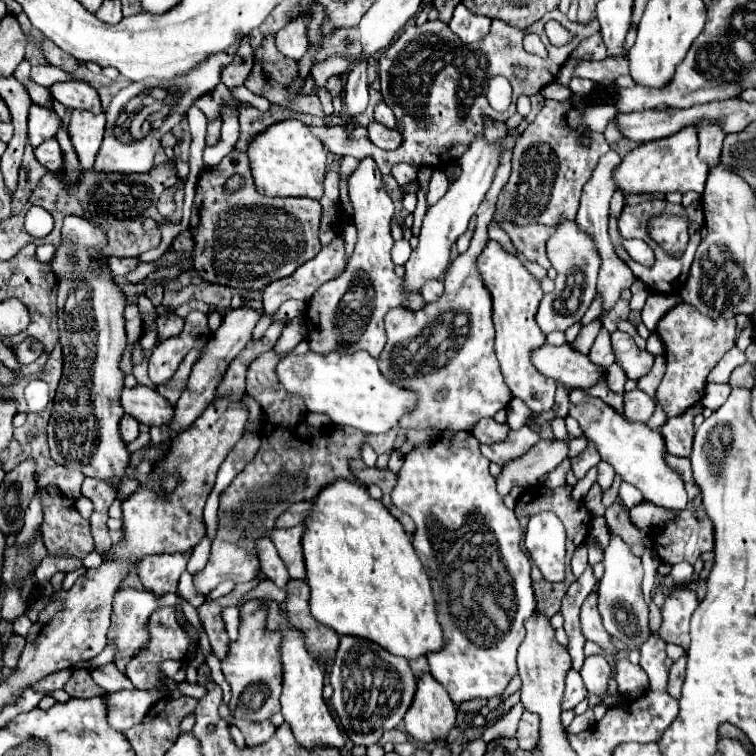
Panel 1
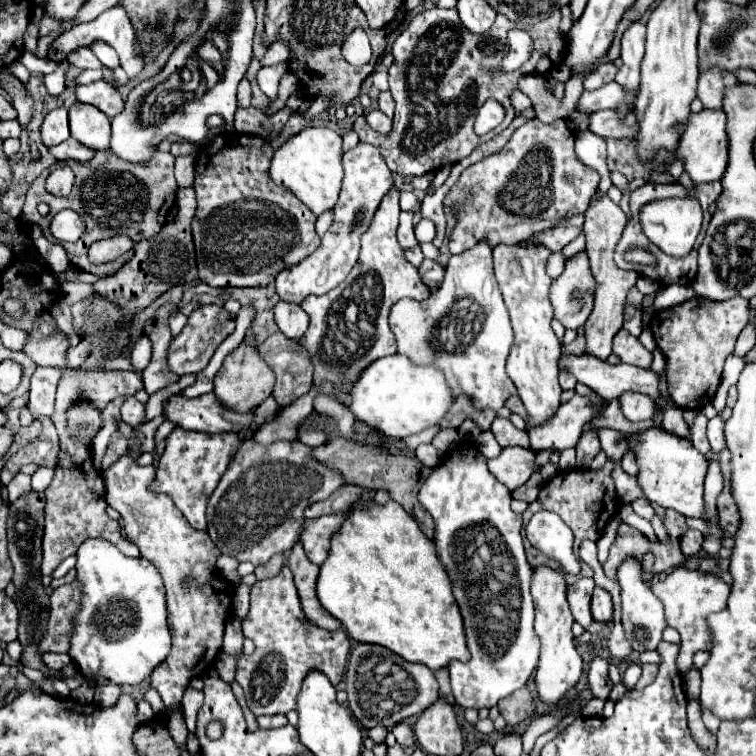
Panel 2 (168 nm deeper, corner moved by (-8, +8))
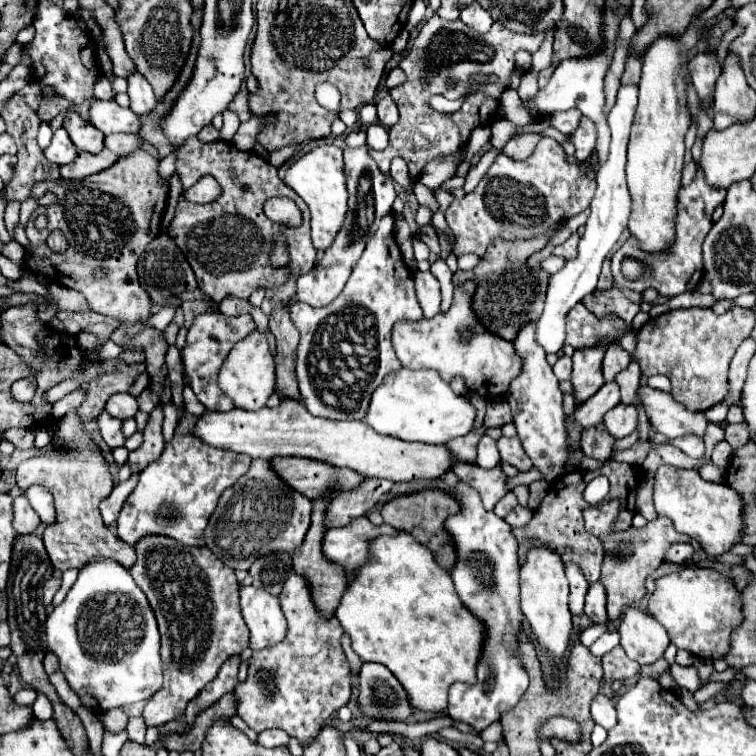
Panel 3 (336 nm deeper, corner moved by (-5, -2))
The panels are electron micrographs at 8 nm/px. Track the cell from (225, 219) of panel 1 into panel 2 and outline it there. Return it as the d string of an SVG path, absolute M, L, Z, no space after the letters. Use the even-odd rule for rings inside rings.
M224 132L198 152L194 180L198 208L192 220L192 234L200 280L208 286L268 286L278 272L296 266L320 246L320 236L314 230L316 214L296 200L288 188L272 184L268 176L268 162L258 160L258 156L272 156L272 152L274 150L268 140L240 132Z

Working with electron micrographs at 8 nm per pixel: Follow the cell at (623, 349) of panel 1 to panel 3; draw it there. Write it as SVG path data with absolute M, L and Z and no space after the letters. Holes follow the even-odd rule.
M609 346L605 350L605 358L603 358L603 378L605 378L605 382L613 380L627 366L629 366L629 352L625 352L621 346Z

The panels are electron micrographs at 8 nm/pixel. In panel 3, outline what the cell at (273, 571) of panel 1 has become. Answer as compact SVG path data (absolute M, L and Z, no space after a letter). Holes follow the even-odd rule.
M299 574L289 576L279 600L281 600L283 612L289 622L289 634L287 634L285 642L265 648L265 650L259 650L259 652L253 652L253 656L249 660L247 682L237 684L237 688L235 688L235 694L241 698L241 704L237 706L237 716L249 728L253 728L257 734L263 730L269 730L269 728L281 728L291 738L297 738L301 746L305 746L309 740L313 740L313 736L317 736L317 732L323 728L327 718L333 712L337 712L341 706L345 706L351 698L349 664L347 664L347 658L339 644L343 628L335 616L331 616L327 620L319 614L313 598L311 598L309 580Z

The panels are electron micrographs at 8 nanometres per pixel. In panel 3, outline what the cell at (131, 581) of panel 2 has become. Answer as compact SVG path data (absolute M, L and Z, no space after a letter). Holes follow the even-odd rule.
M97 558L97 562L83 566L67 598L47 616L45 634L49 650L53 650L61 662L61 672L87 710L99 712L149 700L161 688L163 670L159 656L159 630L153 610L149 608L143 590L133 582L129 570L117 566L117 562L105 562L105 558Z

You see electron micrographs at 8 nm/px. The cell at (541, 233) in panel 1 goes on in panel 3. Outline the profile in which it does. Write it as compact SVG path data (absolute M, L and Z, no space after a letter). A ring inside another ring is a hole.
M571 234L569 240L565 240L563 244L555 246L553 254L555 256L563 256L565 260L571 260L571 258L577 256L577 244L579 244L579 234Z

